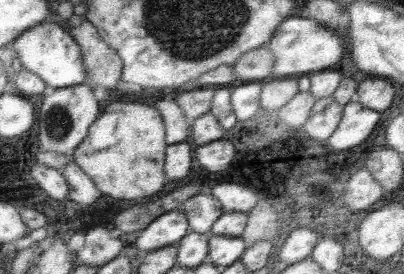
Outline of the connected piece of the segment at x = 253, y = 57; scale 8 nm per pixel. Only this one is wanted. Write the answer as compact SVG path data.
M266 46L248 50L232 65L238 79L242 81L258 81L273 73L275 59Z

